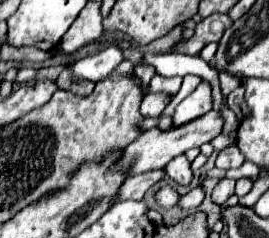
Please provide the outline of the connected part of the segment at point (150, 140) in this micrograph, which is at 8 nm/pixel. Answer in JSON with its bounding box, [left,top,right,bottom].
[126,111,224,175]

